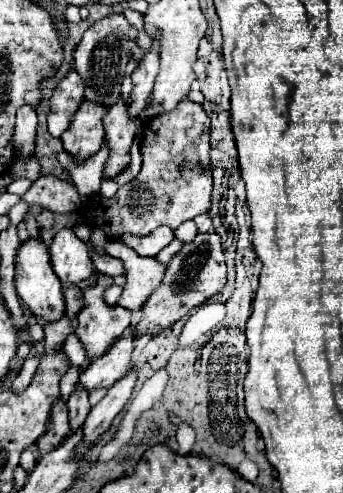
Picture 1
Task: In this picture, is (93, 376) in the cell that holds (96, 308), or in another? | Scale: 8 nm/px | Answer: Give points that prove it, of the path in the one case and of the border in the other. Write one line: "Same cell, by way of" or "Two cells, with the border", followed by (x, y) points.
Two cells, with the border (89, 362), (101, 359), (101, 356), (107, 354), (117, 343), (117, 340), (120, 340), (126, 334), (126, 331), (130, 330)

